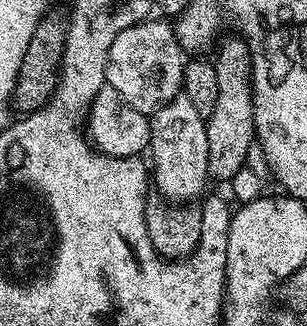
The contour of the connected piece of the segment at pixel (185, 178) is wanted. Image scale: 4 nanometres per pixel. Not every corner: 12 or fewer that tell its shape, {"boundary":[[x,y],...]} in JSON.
{"boundary":[[178,95],[150,114],[149,165],[168,203],[209,182],[205,118]]}

